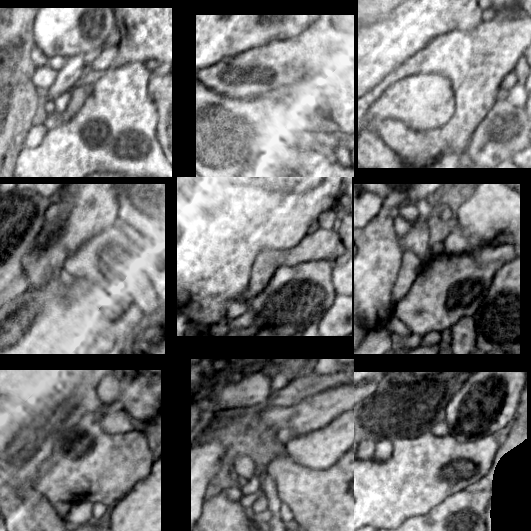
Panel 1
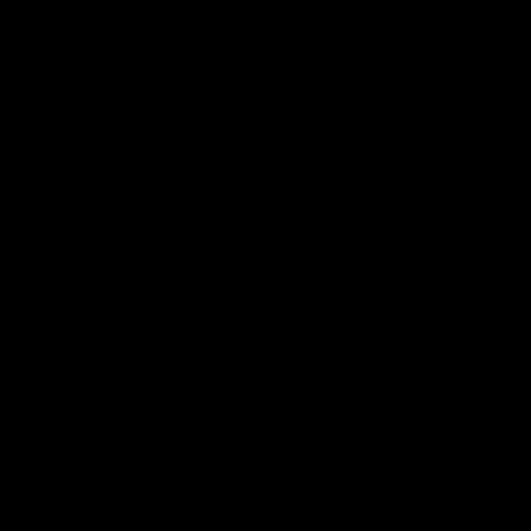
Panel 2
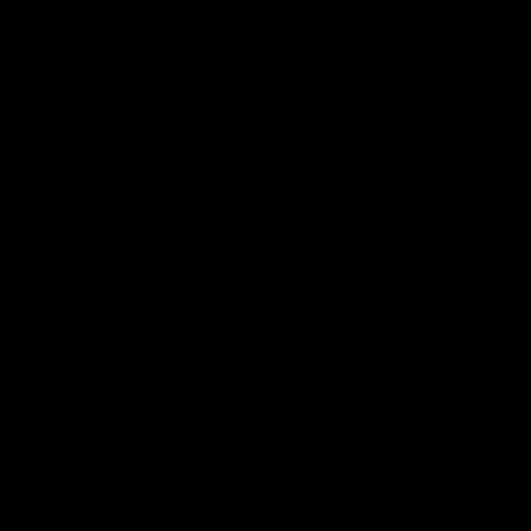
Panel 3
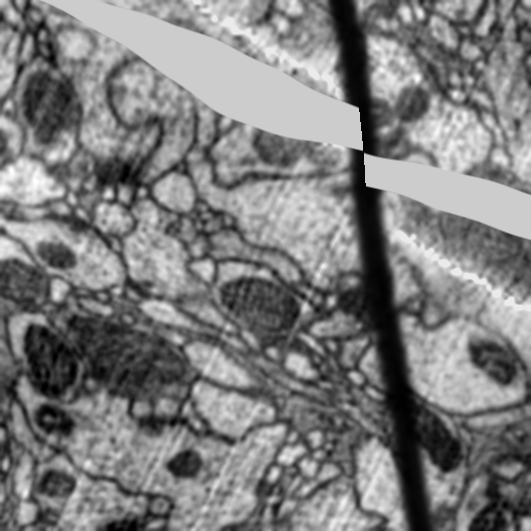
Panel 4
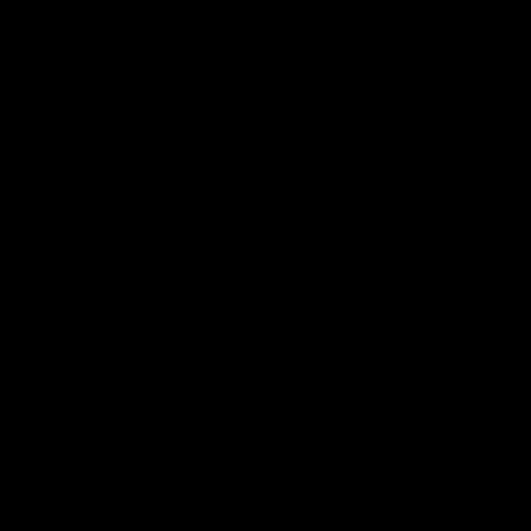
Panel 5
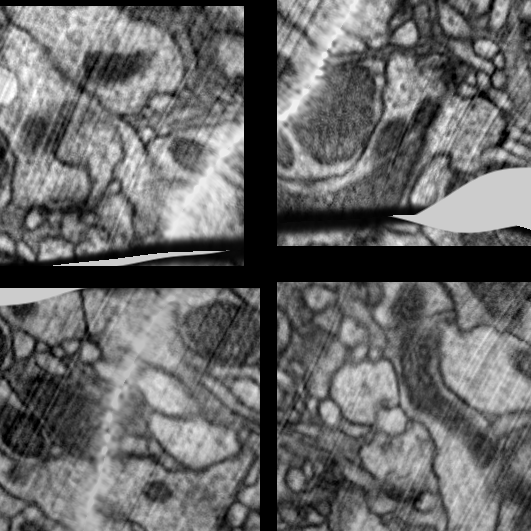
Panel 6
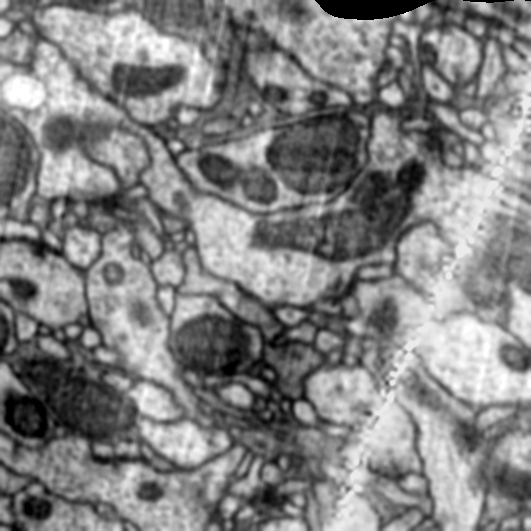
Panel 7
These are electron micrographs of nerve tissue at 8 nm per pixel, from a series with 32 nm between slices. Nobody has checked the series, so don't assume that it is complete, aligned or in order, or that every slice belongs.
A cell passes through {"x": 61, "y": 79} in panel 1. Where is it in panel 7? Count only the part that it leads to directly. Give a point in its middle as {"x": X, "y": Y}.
{"x": 438, "y": 89}

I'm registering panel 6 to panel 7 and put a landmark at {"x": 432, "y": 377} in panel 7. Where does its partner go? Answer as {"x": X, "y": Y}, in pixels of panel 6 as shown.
{"x": 449, "y": 388}

